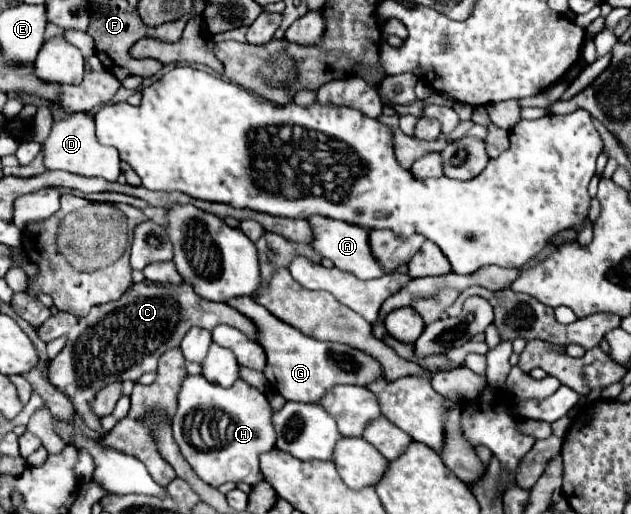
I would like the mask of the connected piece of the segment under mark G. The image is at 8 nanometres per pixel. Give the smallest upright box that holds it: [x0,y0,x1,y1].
[227,298,383,402]

